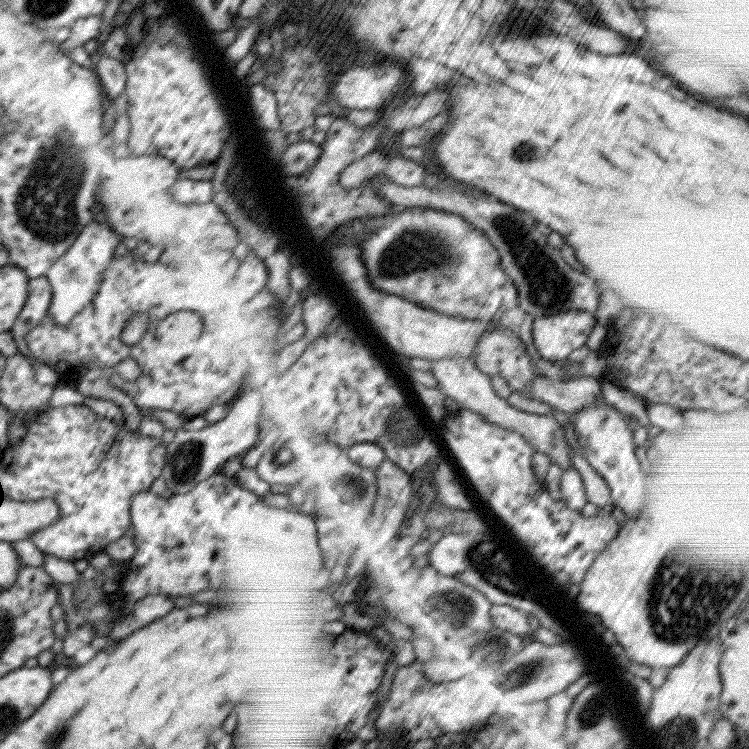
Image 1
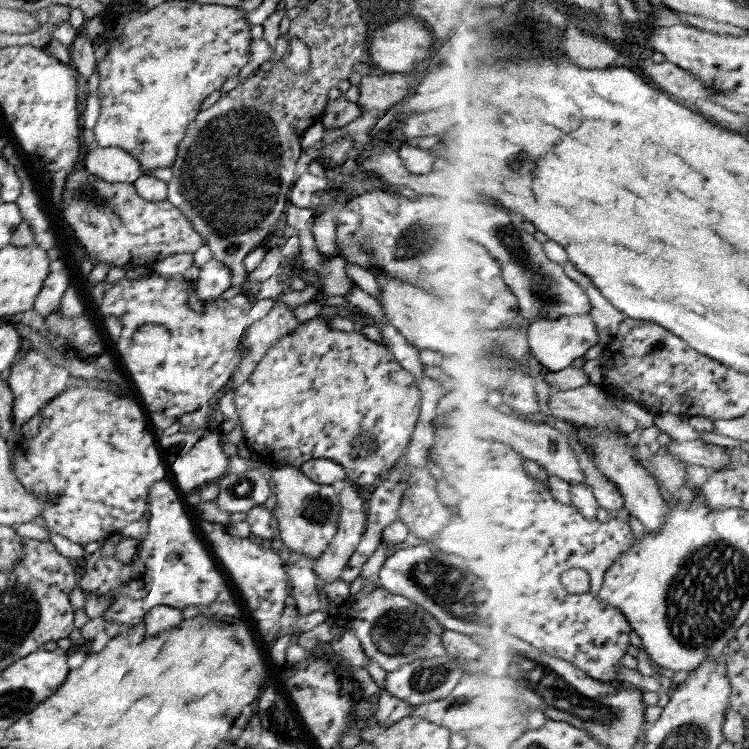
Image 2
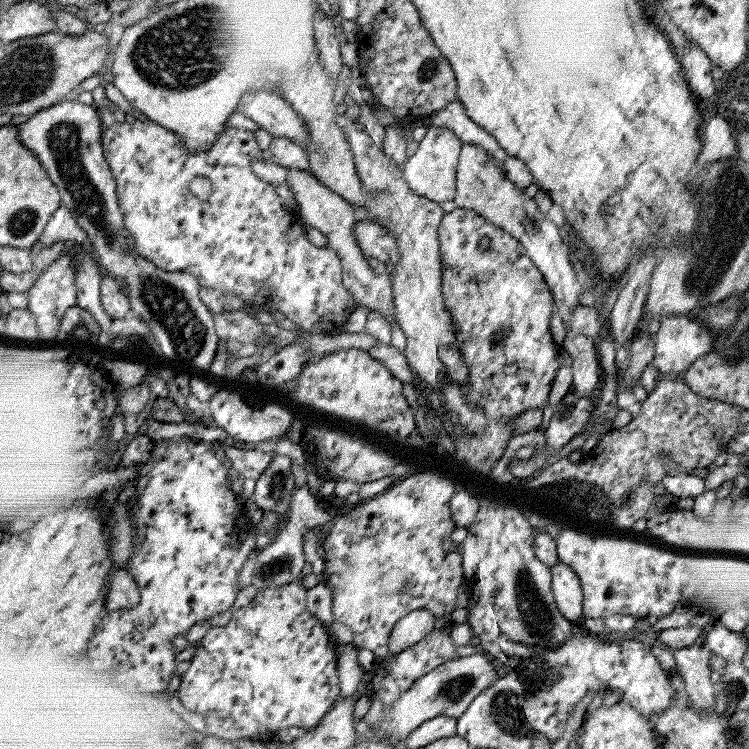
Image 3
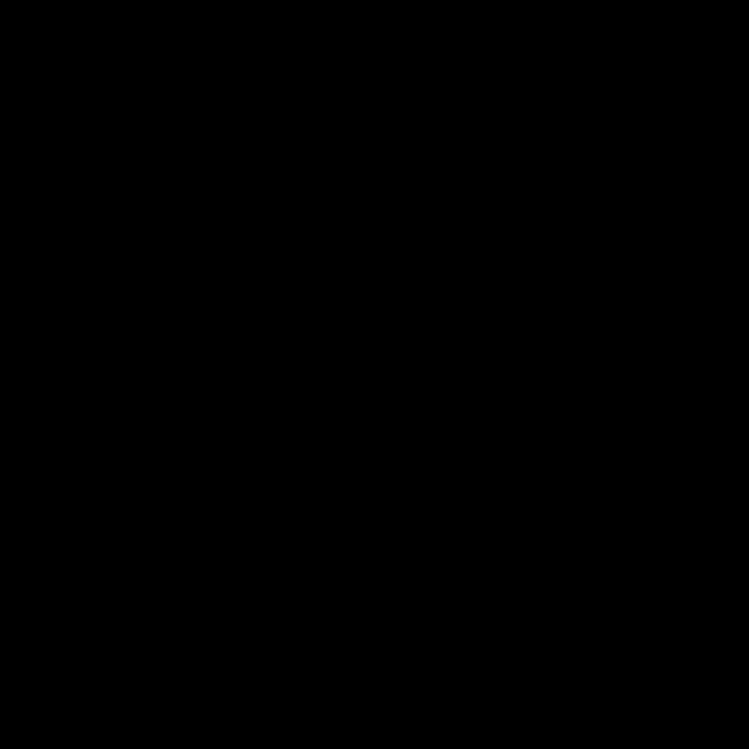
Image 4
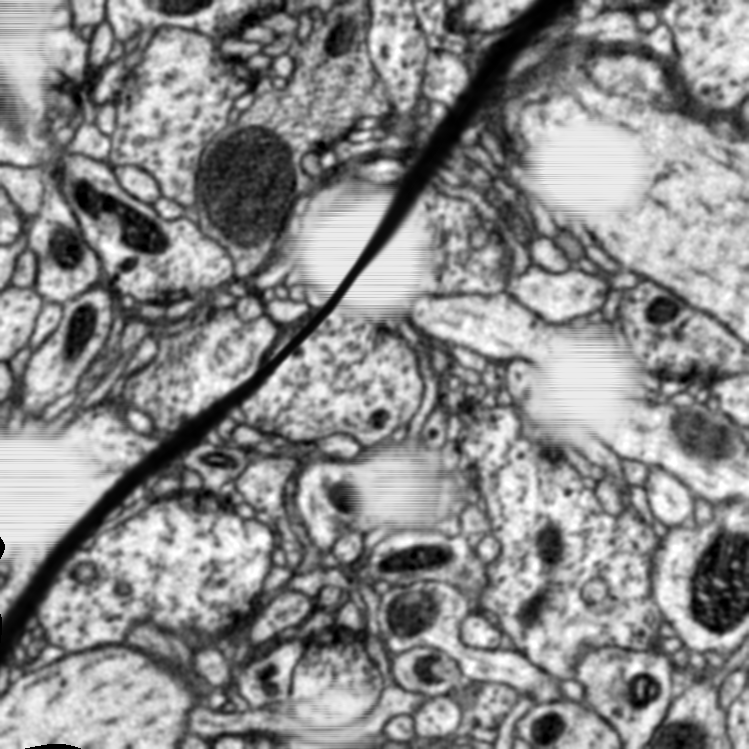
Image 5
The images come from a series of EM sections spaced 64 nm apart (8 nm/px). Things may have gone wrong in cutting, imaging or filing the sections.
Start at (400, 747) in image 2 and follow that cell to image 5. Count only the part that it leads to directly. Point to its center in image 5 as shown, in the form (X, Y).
(436, 717)

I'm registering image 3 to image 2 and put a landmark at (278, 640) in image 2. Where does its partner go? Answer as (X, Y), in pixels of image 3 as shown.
(129, 442)

